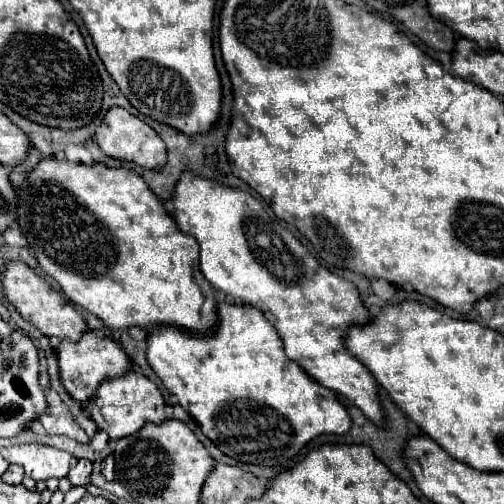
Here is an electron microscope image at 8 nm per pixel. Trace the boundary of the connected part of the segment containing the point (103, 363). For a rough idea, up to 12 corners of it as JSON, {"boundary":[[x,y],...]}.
{"boundary":[[86,331],[58,347],[60,377],[80,403],[130,371],[120,343]]}

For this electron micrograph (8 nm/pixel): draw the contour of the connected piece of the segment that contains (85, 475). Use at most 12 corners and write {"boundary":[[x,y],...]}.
{"boundary":[[76,461],[68,479],[72,485],[88,485],[92,463]]}

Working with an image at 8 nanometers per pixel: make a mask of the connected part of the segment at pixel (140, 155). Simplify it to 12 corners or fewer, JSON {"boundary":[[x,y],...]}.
{"boundary":[[112,107],[96,143],[108,157],[156,171],[166,145],[146,121]]}

